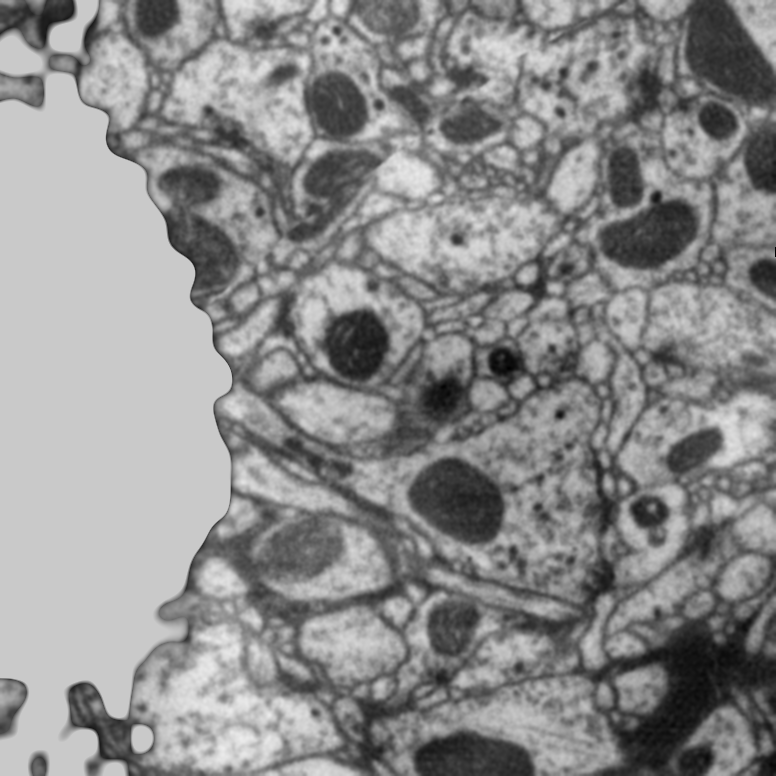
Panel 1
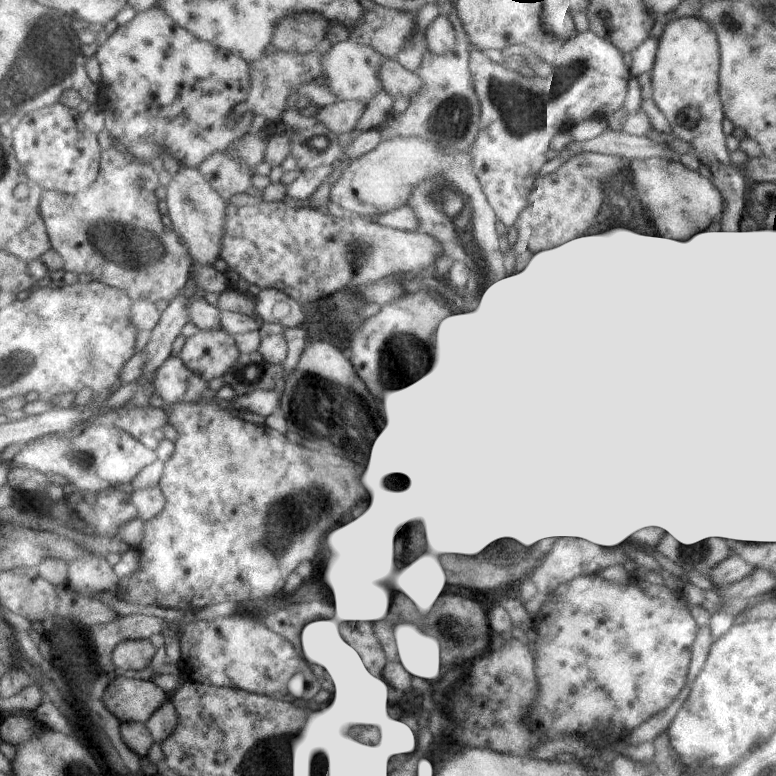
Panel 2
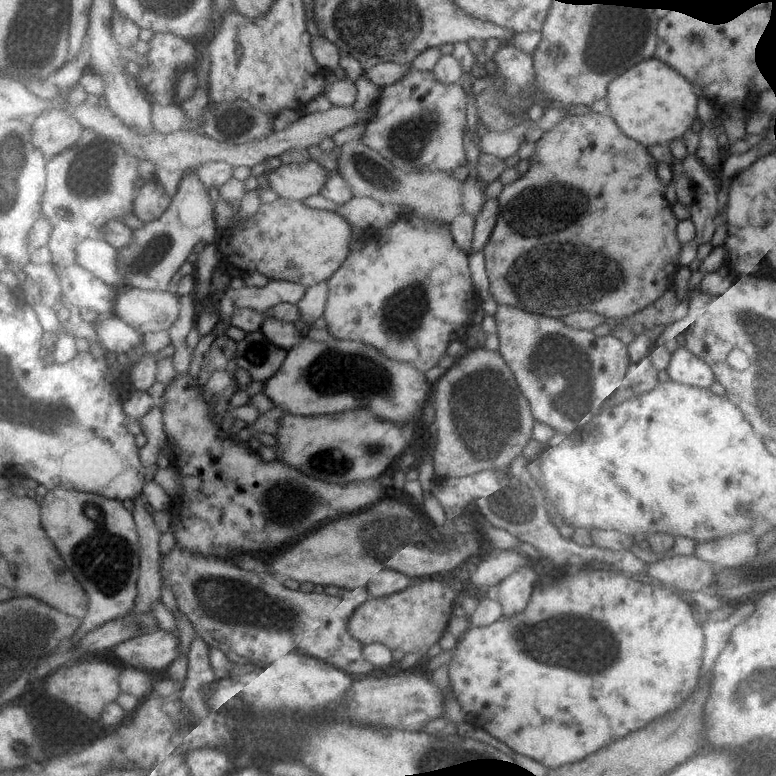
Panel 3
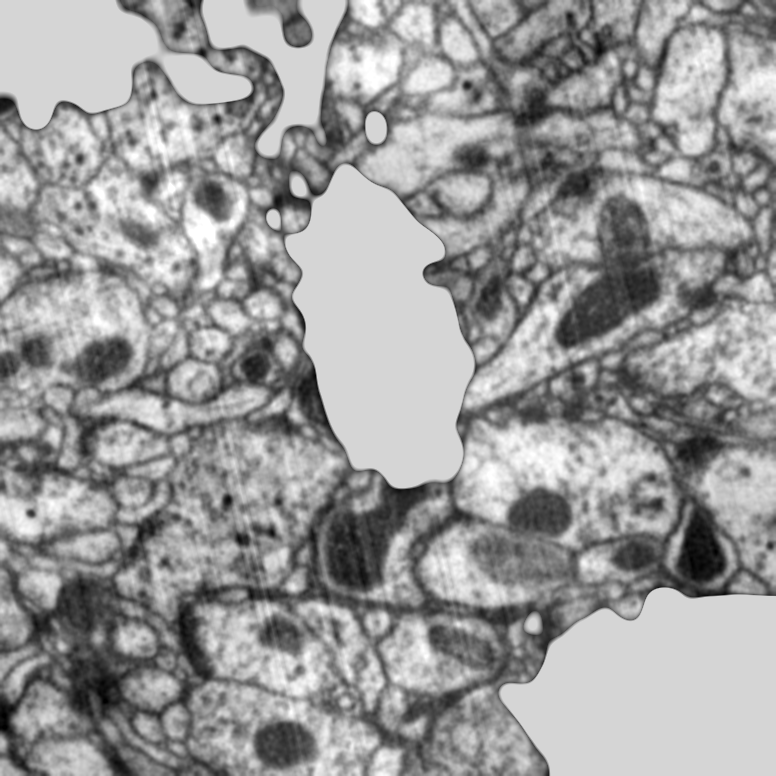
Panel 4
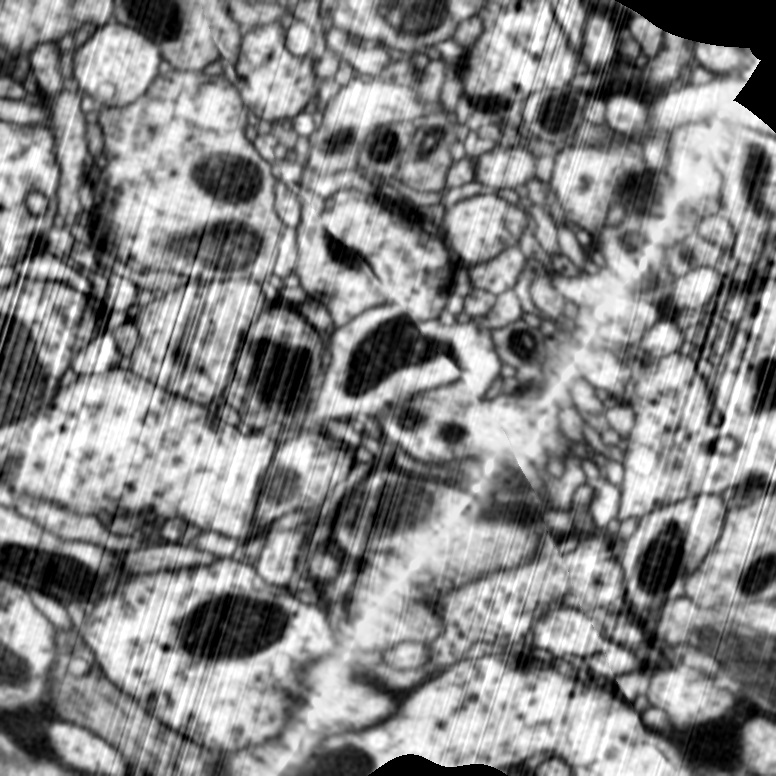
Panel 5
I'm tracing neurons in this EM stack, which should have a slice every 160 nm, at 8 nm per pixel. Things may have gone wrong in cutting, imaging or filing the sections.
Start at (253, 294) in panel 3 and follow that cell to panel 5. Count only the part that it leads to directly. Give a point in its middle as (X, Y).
(595, 293)

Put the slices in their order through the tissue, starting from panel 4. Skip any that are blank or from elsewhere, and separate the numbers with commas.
4, 2, 1, 3, 5

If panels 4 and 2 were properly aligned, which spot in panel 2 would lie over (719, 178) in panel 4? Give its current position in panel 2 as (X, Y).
(724, 164)

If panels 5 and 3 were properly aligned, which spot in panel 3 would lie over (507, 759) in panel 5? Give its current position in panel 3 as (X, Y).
(266, 749)

